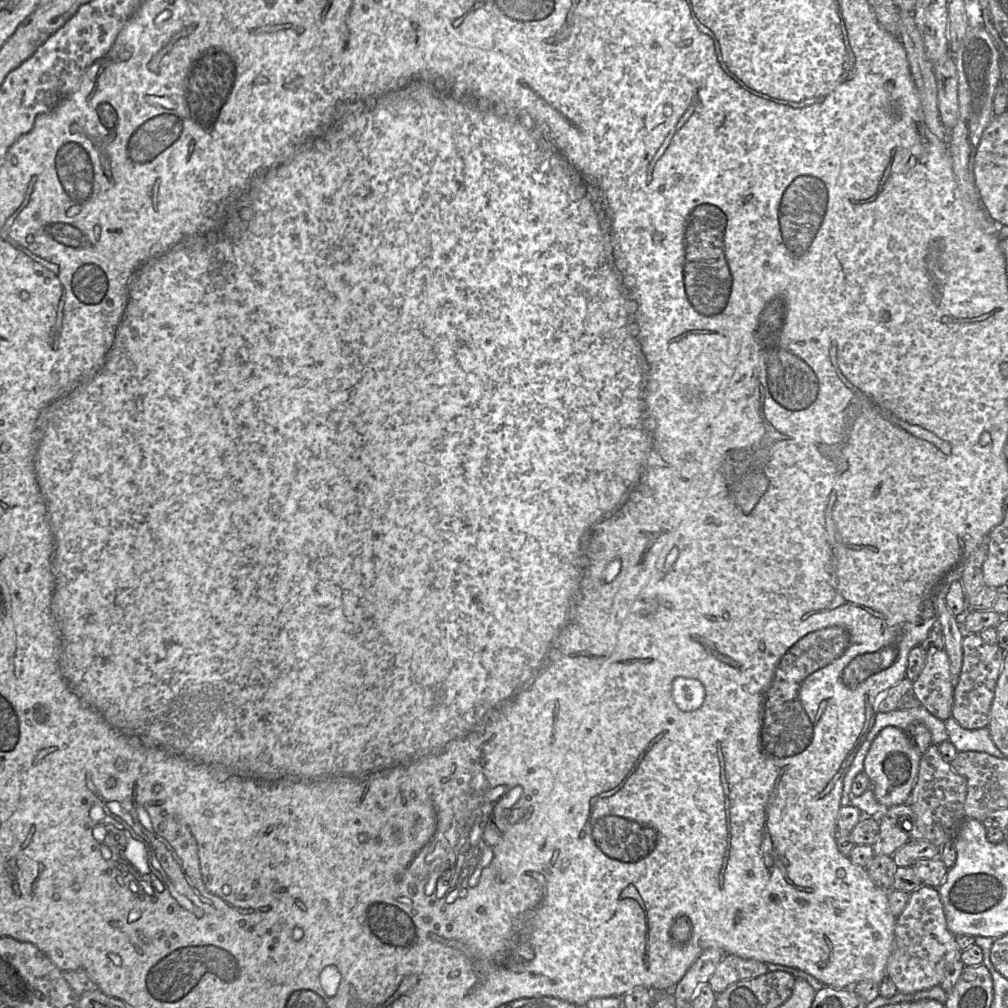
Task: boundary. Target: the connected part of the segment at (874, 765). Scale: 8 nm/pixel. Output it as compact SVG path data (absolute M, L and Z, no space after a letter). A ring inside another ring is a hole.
M885 727L875 737L865 757L863 772L869 777L869 789L884 808L908 803L921 756L909 735L897 727Z

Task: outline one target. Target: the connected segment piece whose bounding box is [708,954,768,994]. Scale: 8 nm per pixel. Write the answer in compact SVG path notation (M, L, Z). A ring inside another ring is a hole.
M725 954L708 984L716 994L720 994L738 981L754 979L767 972L768 968L764 962L744 959L734 954Z

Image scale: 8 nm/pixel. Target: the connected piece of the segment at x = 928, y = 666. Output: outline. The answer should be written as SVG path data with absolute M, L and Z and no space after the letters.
M944 649L927 652L925 666L913 681L912 692L933 716L942 721L951 717L954 689L950 660Z

